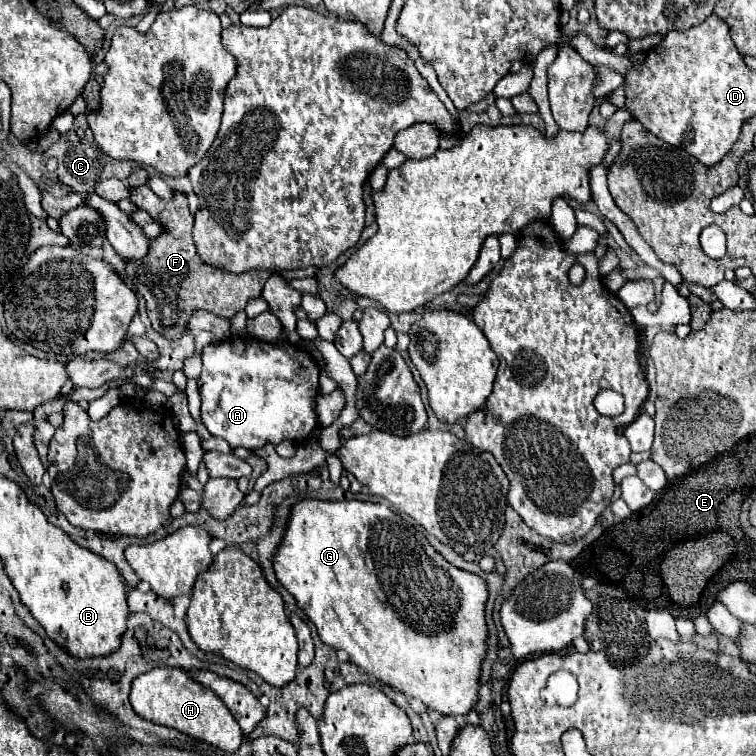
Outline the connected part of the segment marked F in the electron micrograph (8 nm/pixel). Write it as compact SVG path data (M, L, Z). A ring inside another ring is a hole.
M146 184L130 186L130 200L138 210L148 212L160 226L162 234L150 240L148 254L142 260L124 260L126 274L134 288L144 296L148 318L152 328L166 338L180 338L188 330L188 320L196 310L208 310L220 318L232 318L246 308L246 302L258 296L264 282L270 278L270 270L246 270L234 274L222 268L214 268L198 256L192 240L194 216L188 210L188 198L184 192L174 192L170 202L156 196Z

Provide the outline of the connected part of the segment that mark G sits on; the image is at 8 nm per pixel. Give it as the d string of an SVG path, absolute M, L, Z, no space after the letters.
M302 498L290 508L290 518L282 536L282 542L276 548L274 554L274 572L278 582L296 598L298 608L308 616L310 622L314 622L322 642L336 650L346 650L350 656L350 662L364 668L368 676L376 678L380 684L386 684L406 696L414 696L422 700L428 708L438 710L440 714L448 716L464 716L470 708L476 704L478 688L480 688L480 662L486 654L486 620L484 620L484 604L488 598L486 582L470 572L464 572L456 566L452 566L448 560L444 560L426 540L424 532L410 526L402 516L392 512L386 504L374 504L374 502L362 502L362 500L314 500L314 498Z

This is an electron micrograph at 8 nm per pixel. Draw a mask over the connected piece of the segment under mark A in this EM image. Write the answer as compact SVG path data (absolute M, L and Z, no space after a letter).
M236 338L220 344L210 344L202 348L202 372L200 372L200 416L204 426L212 436L224 438L232 448L252 448L258 450L264 444L278 446L282 440L306 442L310 432L318 426L314 414L314 398L318 396L318 374L320 368L310 356L310 352L296 348L294 344L268 344L256 338Z

